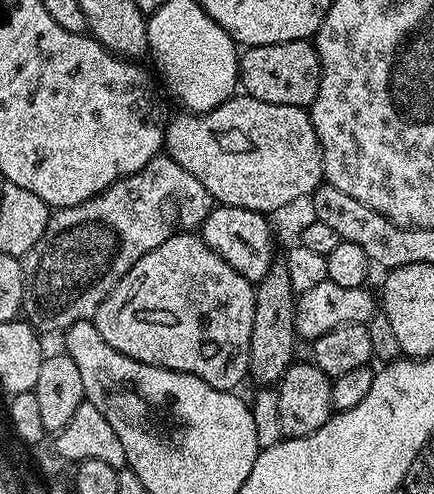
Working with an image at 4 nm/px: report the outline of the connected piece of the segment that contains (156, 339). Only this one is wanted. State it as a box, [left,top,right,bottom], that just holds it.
[94,233,255,391]

